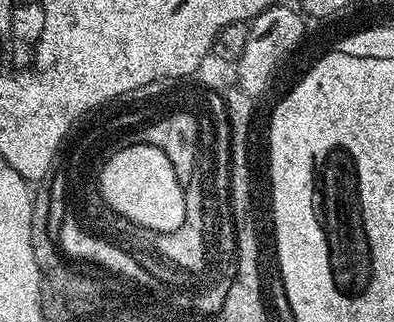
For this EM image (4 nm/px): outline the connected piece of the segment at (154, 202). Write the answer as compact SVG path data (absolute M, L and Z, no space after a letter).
M135 144L121 152L115 152L101 166L104 180L104 200L113 203L118 211L124 211L130 218L145 223L146 226L169 230L177 227L184 215L184 189L178 179L178 170L167 159L163 149L151 145Z

